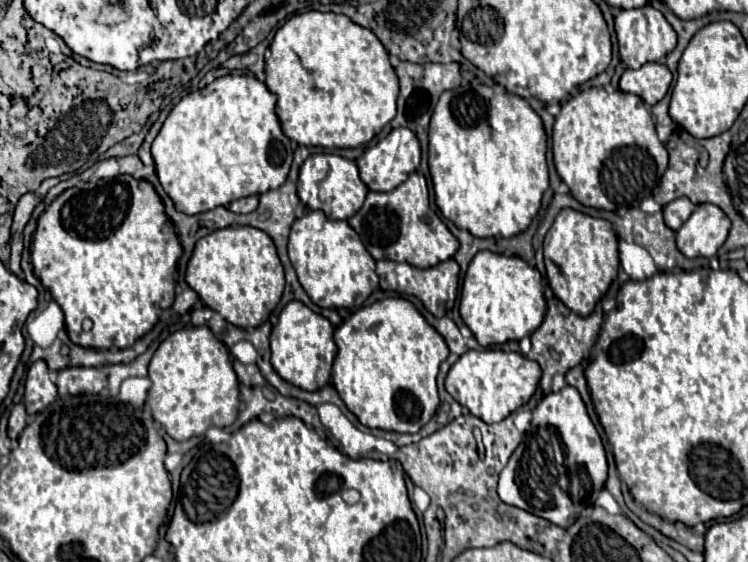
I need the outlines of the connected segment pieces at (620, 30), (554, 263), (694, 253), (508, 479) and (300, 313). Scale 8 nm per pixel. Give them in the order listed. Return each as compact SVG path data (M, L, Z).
M651 4L637 8L637 10L621 10L615 16L615 32L619 40L619 54L621 60L629 68L639 68L647 62L663 62L665 56L677 46L677 36L665 16L655 10Z
M565 208L555 218L543 242L543 254L549 286L553 288L555 296L579 316L593 312L597 300L607 292L619 270L617 234L613 232L611 222L571 208Z
M699 204L677 230L677 248L687 258L713 256L731 228L727 214L715 204Z
M573 386L543 396L533 410L523 456L513 456L499 474L499 498L557 526L571 526L581 508L593 504L607 480L607 458L595 424Z
M289 302L281 314L279 322L271 332L271 364L277 374L303 388L303 390L319 390L331 380L331 364L337 354L337 344L333 340L333 326L327 318L315 314L303 302Z

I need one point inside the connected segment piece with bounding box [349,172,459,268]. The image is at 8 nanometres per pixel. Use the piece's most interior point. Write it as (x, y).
(399, 225)

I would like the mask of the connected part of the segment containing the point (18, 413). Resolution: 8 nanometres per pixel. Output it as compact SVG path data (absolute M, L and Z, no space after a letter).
M19 402L15 404L15 408L11 410L11 416L9 416L9 436L11 440L17 440L17 436L23 432L27 424L27 410L25 410L25 404Z

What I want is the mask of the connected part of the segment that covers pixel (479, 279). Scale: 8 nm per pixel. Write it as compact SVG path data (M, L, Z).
M483 250L469 264L467 276L463 280L459 312L481 346L493 346L531 336L541 326L545 316L541 274L519 256L503 256Z

